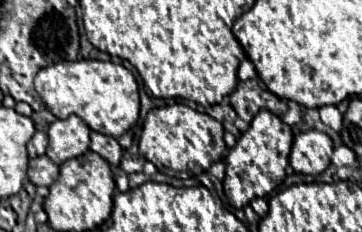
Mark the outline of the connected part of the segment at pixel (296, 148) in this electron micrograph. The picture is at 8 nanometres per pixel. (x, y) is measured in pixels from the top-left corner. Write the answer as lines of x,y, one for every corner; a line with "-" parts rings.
315,129
301,131
295,135
289,163
295,173
319,175
329,167
331,151
333,151
333,143
325,133

